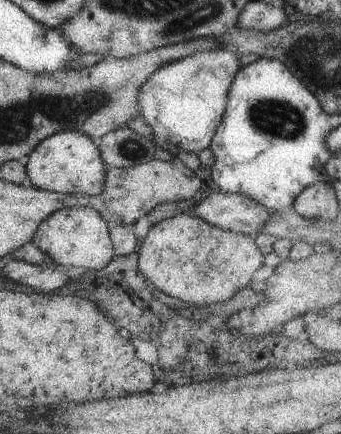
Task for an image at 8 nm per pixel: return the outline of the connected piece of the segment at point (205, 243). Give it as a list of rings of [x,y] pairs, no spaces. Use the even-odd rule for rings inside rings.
[[[182,213],[154,224],[138,243],[137,268],[153,289],[170,297],[192,303],[198,311],[210,303],[226,301],[240,288],[252,281],[252,273],[262,265],[262,252],[254,237],[225,230],[198,219],[192,213]]]

